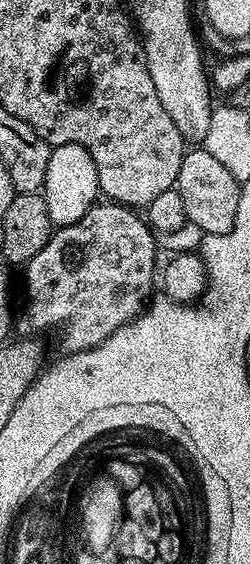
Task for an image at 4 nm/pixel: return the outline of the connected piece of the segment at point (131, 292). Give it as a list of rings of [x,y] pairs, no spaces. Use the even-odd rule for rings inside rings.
[[[98,202],[94,204],[91,210],[87,210],[87,214],[83,214],[83,218],[79,218],[79,222],[75,222],[71,226],[57,228],[53,235],[50,236],[47,246],[43,246],[43,250],[39,250],[39,254],[35,254],[35,258],[31,258],[28,264],[24,265],[26,326],[33,331],[30,332],[33,334],[41,334],[37,332],[58,332],[61,335],[62,349],[60,351],[65,354],[91,350],[95,346],[99,346],[104,340],[111,338],[111,334],[115,334],[115,330],[119,330],[125,324],[130,324],[134,318],[145,311],[151,297],[154,295],[153,271],[157,268],[157,256],[159,257],[158,237],[134,209],[124,204],[112,202]]]

